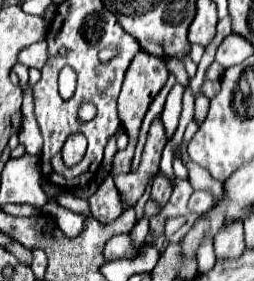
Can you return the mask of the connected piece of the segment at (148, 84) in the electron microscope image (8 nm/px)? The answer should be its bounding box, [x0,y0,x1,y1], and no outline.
[113,51,169,175]

